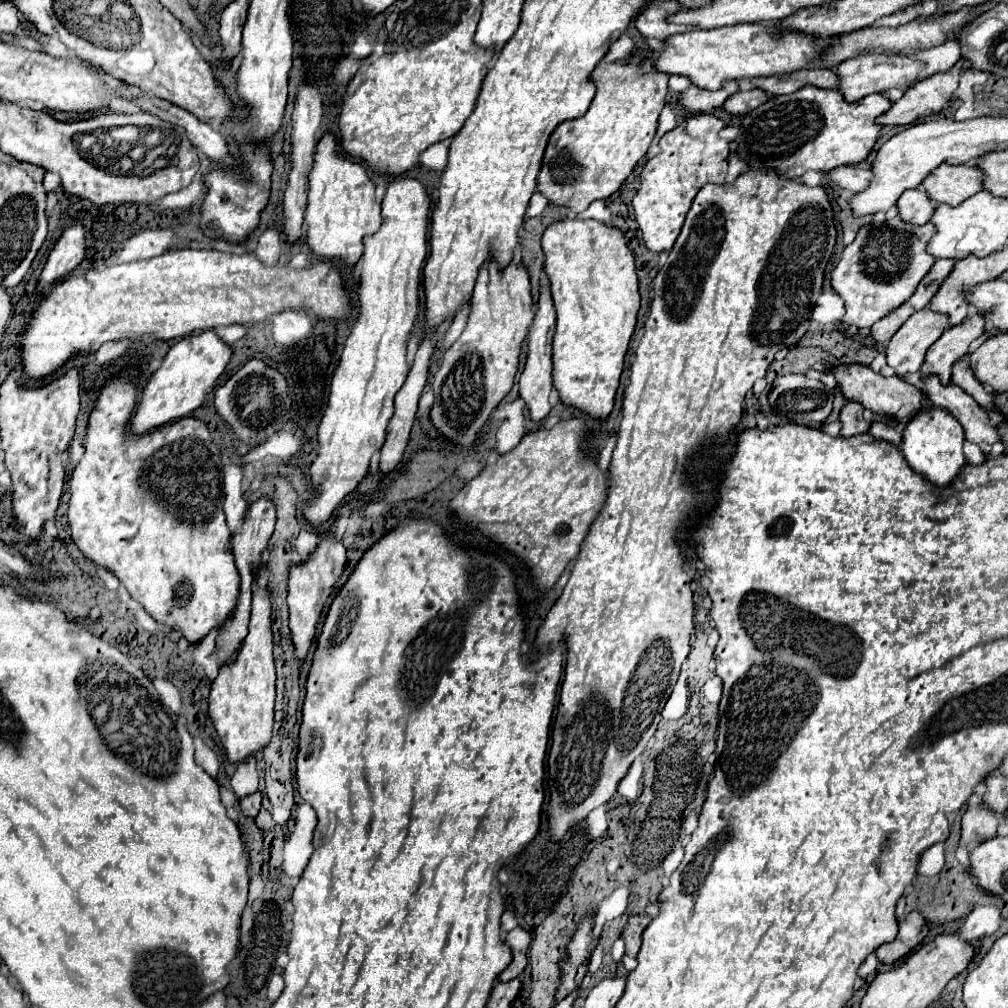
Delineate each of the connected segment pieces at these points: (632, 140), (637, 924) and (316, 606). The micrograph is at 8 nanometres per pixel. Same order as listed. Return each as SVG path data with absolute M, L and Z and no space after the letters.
M613 62L613 64L597 64L595 68L595 86L597 94L587 110L585 116L563 122L557 126L557 130L551 134L545 158L543 158L543 168L539 172L537 180L537 190L553 204L557 206L567 206L575 214L583 212L593 200L599 198L609 198L613 192L619 190L619 186L625 182L625 178L633 172L637 162L645 156L657 128L657 118L665 106L665 96L667 96L667 80L669 76L663 72L657 72L649 64L623 64L623 62Z
M645 914L629 916L627 926L625 926L625 930L621 932L621 938L625 940L625 954L627 954L627 956L633 956L633 958L637 956L641 934L643 934L643 930L647 928L649 922L651 922L651 918L645 916Z
M325 534L309 562L305 562L301 566L291 566L291 572L289 572L289 596L287 596L289 628L291 628L291 640L295 644L295 658L301 664L303 664L303 660L305 660L305 656L307 656L311 644L313 644L315 628L317 628L317 622L321 618L321 612L327 606L329 596L333 594L333 590L339 584L345 562L347 562L345 546L341 544L341 540L335 542L333 534Z

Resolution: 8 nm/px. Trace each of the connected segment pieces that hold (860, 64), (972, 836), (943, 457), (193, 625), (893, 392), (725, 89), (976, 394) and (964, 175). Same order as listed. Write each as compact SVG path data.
M861 54L857 58L849 58L837 66L837 76L841 84L837 86L839 92L843 92L845 100L855 102L867 94L873 92L885 92L891 88L907 90L909 84L917 78L917 74L925 68L923 62L913 60L909 56L897 56L897 54Z
M985 804L969 806L961 818L961 826L963 826L961 844L969 846L973 840L983 842L993 838L997 834L997 824L999 824L999 816L993 814L989 806Z
M925 408L907 424L903 432L901 452L907 464L917 474L921 474L927 482L933 482L933 486L937 488L943 488L943 486L947 488L953 482L953 478L961 472L961 468L965 466L963 442L965 442L963 428L949 412L939 410L939 408Z
M129 366L129 368L121 370L121 374L117 378L109 380L109 384L99 394L99 400L97 400L97 404L91 412L91 418L89 418L85 456L81 458L81 462L77 464L77 468L73 470L71 480L69 480L69 492L71 492L69 528L71 528L73 542L83 552L83 556L89 558L95 566L101 566L101 568L113 572L121 580L121 584L127 588L131 598L137 600L153 620L169 626L171 630L177 630L181 634L181 638L185 638L189 644L197 644L211 630L221 628L221 624L227 620L227 616L233 614L233 608L237 606L237 596L239 596L239 572L233 562L231 532L227 528L225 514L223 514L223 498L225 498L225 494L223 494L223 464L221 464L219 450L213 444L207 426L197 418L181 418L181 420L161 426L153 432L147 432L143 436L131 436L127 432L125 424L129 424L129 418L135 408L135 398L137 398L137 382L139 382L137 376L139 376L137 368Z
M851 364L849 372L845 372L845 366L837 366L831 370L831 374L837 378L839 388L847 400L859 400L865 408L871 408L871 412L875 412L875 414L885 414L885 416L895 418L897 422L907 424L923 408L925 394L919 388L915 388L913 384L901 380L899 376L885 378L885 376L873 372L869 366L859 366L859 364Z
M725 82L719 90L709 92L709 90L701 90L697 86L689 86L685 92L679 94L679 106L685 108L691 114L703 114L709 112L713 108L719 108L731 94L735 94L739 90L737 82Z
M963 358L957 362L951 380L953 380L953 384L957 384L957 386L963 388L965 392L969 392L969 396L973 396L973 398L977 400L977 404L981 404L981 408L991 410L991 412L997 412L997 406L993 404L991 394L977 382L977 378L973 376L971 368L963 362Z
M941 164L921 182L921 188L933 202L959 206L963 200L983 190L983 172L973 164Z

